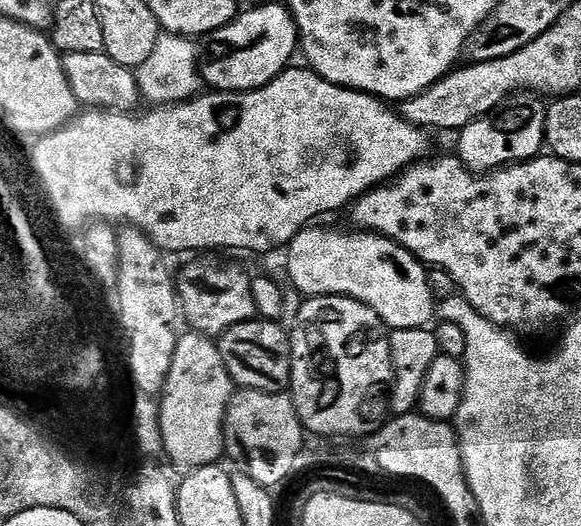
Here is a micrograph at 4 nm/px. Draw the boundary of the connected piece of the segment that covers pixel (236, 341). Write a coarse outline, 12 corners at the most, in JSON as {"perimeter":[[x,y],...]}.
{"perimeter":[[274,321],[227,327],[218,352],[239,388],[281,395],[290,336]]}

